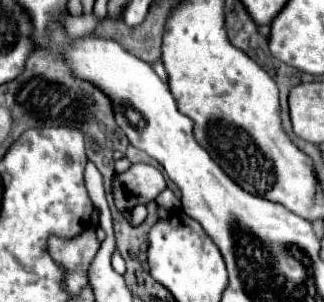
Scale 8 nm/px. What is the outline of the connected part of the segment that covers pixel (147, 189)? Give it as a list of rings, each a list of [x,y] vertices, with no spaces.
[[[146,163],[130,165],[128,171],[116,175],[112,181],[114,201],[120,211],[134,209],[140,203],[148,205],[164,189],[166,189],[166,181],[162,173]]]

